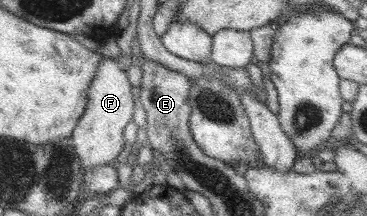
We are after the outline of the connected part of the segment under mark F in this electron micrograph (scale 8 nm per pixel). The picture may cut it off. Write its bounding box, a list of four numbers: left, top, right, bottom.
[69,56,133,173]

